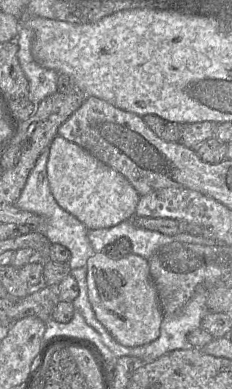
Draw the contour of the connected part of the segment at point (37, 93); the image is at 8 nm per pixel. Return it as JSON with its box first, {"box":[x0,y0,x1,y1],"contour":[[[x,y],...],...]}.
{"box":[18,21,58,106],"contour":[[[20,21],[18,44],[19,64],[28,80],[28,99],[36,106],[46,97],[58,92],[58,74],[40,66],[32,56],[33,31],[27,24]]]}

